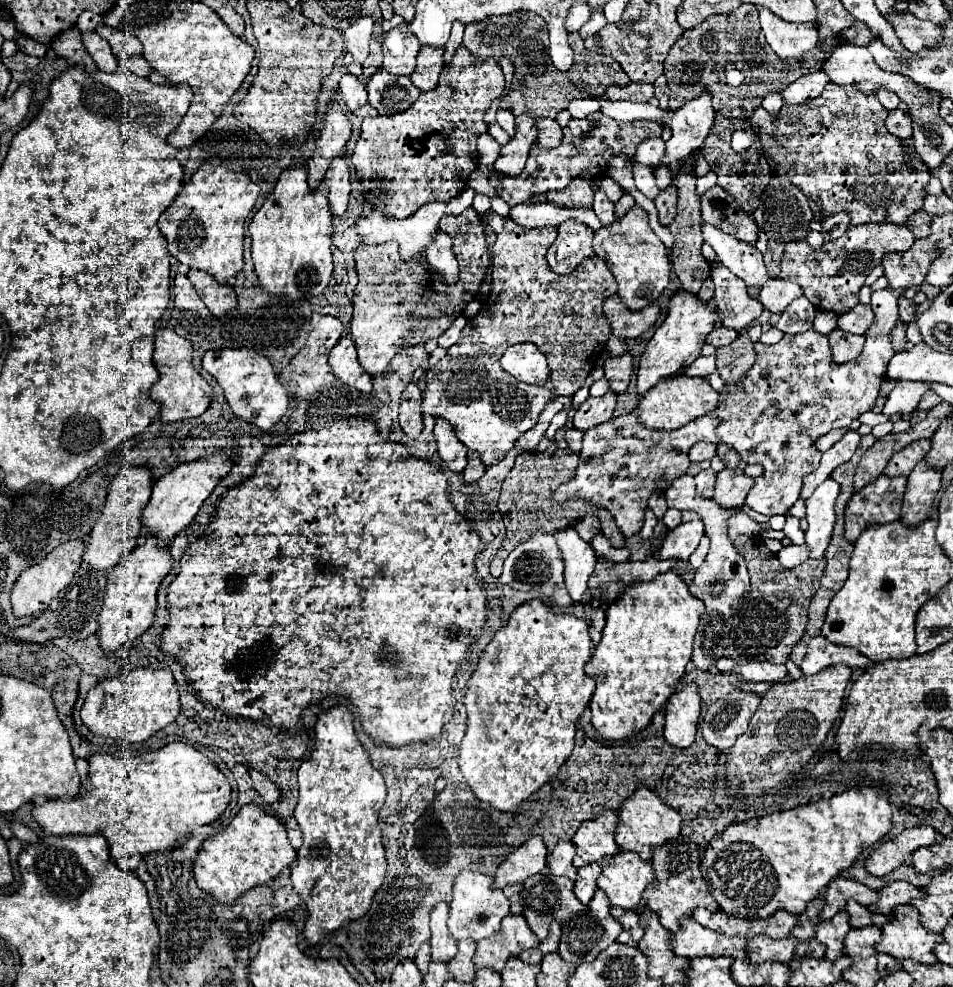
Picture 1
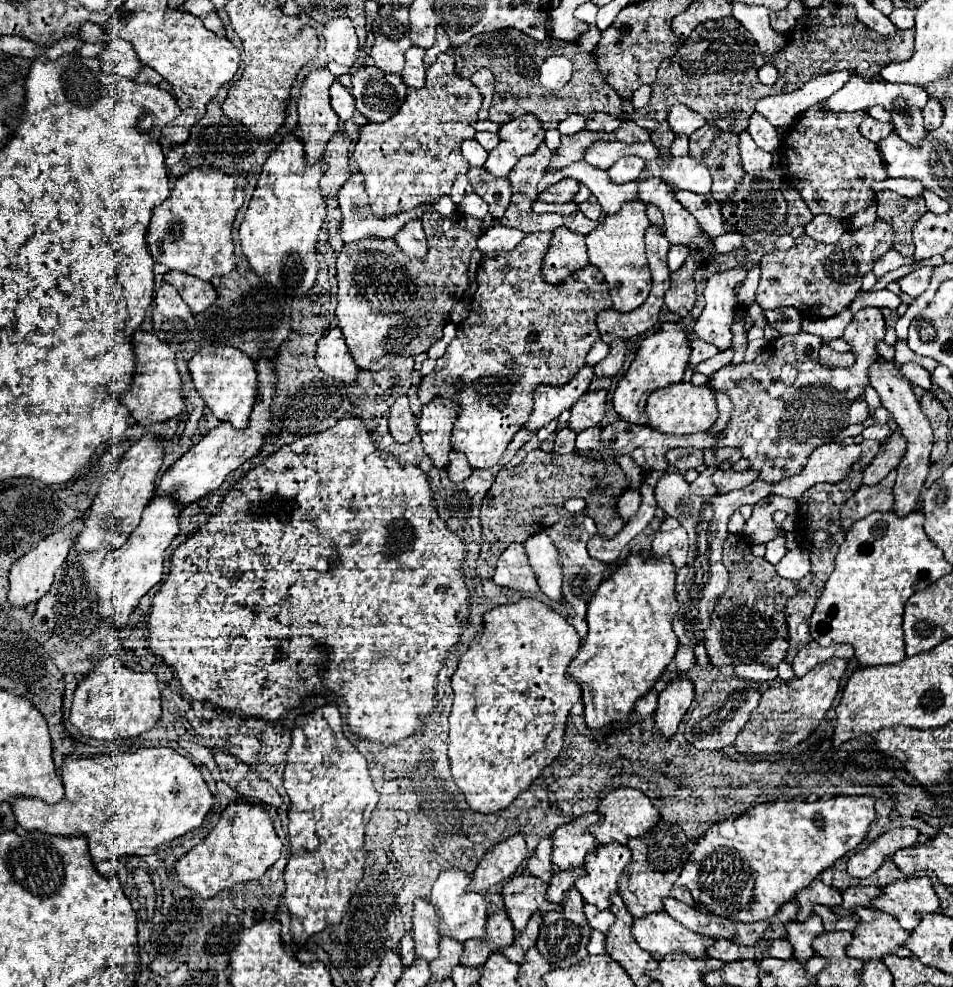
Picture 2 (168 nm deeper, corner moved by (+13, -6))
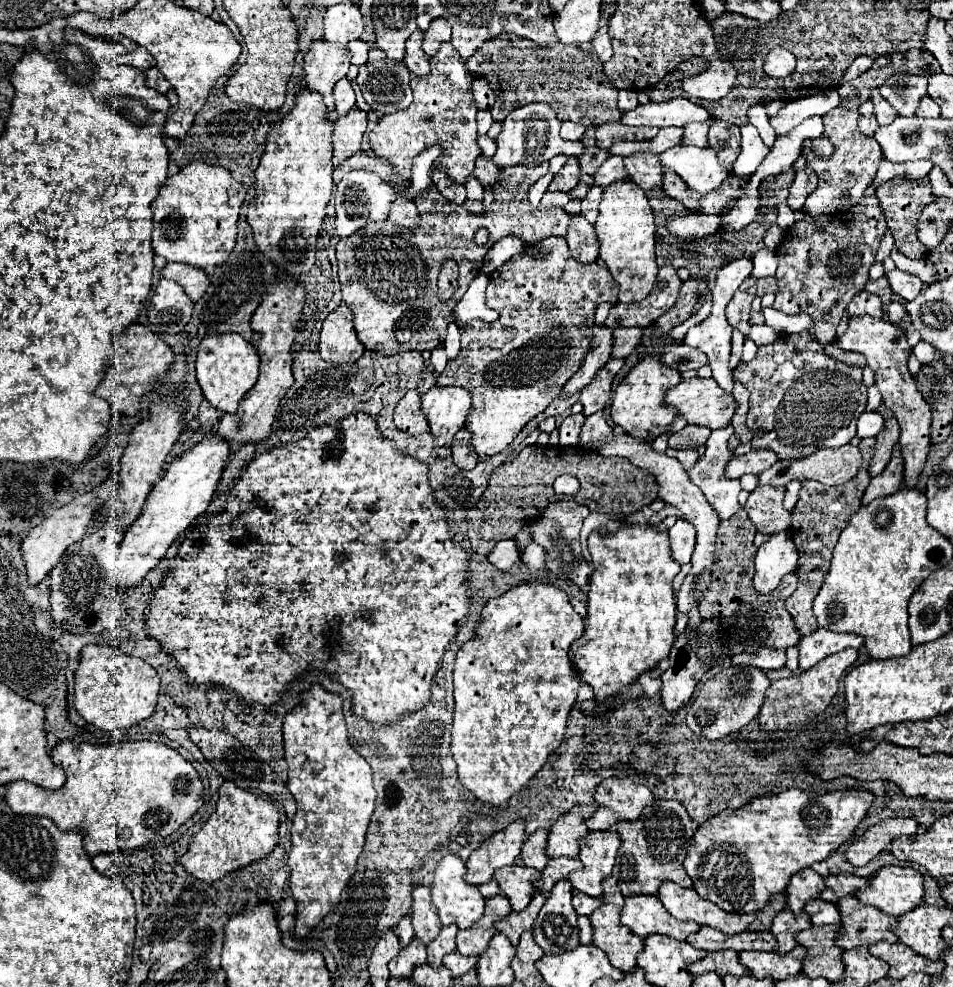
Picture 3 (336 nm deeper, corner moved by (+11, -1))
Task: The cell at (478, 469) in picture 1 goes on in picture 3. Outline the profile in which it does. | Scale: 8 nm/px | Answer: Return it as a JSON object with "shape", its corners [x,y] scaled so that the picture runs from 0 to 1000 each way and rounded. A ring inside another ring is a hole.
{"shape":[[[484,435],[477,441],[473,457],[475,457],[475,467],[480,473],[496,475],[501,471],[501,459],[498,455],[494,455],[494,439],[490,439],[490,435]]]}

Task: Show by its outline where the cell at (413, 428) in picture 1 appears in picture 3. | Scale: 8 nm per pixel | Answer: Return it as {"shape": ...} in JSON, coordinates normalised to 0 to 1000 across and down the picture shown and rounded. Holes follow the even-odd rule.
{"shape":[[[435,394],[427,396],[414,414],[414,431],[427,439],[448,439],[448,422],[442,414],[442,404]]]}

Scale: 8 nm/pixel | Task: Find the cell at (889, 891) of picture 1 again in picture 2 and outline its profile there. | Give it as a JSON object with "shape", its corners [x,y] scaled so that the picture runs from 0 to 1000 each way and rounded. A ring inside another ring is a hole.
{"shape":[[[897,898],[897,900],[889,900],[882,908],[885,908],[885,920],[893,922],[897,918],[914,918],[914,912],[924,908],[924,900],[920,900],[920,898]]]}

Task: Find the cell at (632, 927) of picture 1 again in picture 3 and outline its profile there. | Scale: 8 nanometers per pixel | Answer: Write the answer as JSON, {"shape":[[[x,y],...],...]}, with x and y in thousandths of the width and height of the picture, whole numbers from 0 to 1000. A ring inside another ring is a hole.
{"shape":[[[601,903],[601,921],[605,927],[620,927],[631,917],[631,911]]]}

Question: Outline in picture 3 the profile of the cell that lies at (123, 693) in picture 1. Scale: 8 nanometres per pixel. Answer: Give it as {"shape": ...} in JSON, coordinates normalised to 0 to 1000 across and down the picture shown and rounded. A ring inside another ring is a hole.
{"shape":[[[91,653],[85,658],[83,678],[79,680],[79,718],[91,733],[112,741],[146,735],[161,724],[165,704],[167,684],[152,670],[114,653]]]}

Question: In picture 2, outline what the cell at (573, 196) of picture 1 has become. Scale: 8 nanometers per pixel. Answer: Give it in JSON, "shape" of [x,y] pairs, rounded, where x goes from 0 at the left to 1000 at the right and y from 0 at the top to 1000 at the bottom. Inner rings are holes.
{"shape":[[[593,180],[593,182],[580,186],[578,190],[574,190],[572,195],[568,195],[568,197],[563,199],[563,203],[568,203],[568,205],[584,205],[584,207],[589,207],[589,205],[599,205],[601,199],[605,197],[609,187],[609,184],[601,182],[601,180]]]}

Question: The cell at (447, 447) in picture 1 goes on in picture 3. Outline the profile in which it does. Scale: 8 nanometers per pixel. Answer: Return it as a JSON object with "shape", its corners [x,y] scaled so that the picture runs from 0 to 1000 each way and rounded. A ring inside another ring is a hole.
{"shape":[[[452,392],[444,400],[444,416],[450,425],[459,451],[471,453],[477,439],[488,431],[494,414],[494,400],[484,392]]]}

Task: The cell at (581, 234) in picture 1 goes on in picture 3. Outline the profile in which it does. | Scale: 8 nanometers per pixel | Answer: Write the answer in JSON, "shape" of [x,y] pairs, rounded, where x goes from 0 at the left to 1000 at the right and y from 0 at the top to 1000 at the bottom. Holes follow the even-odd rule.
{"shape":[[[605,218],[599,222],[597,234],[595,234],[595,246],[601,262],[610,266],[622,266],[629,260],[629,246],[624,238],[624,230],[612,222],[612,218]]]}

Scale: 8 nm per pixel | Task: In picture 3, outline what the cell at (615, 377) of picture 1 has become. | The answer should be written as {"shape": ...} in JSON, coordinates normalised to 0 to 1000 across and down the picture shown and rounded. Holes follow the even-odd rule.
{"shape":[[[650,331],[643,335],[643,358],[641,362],[660,362],[662,356],[671,350],[675,333],[671,331]]]}

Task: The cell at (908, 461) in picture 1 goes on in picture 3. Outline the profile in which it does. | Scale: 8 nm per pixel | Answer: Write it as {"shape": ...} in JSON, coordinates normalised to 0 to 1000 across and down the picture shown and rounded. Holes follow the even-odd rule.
{"shape":[[[939,422],[929,427],[929,433],[924,435],[924,439],[918,445],[920,445],[918,459],[916,459],[916,465],[912,469],[912,481],[914,483],[922,481],[931,473],[931,469],[935,465],[935,457],[937,457],[939,449],[943,447],[943,431],[941,431]]]}

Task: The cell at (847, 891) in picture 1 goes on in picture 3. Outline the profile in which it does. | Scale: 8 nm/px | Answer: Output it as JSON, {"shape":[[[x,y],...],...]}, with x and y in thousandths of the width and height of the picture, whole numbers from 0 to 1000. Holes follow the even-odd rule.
{"shape":[[[841,880],[838,884],[834,884],[824,901],[826,907],[826,921],[834,927],[841,927],[843,917],[849,911],[859,909],[859,905],[866,901],[864,889],[859,884],[855,884],[853,880]]]}

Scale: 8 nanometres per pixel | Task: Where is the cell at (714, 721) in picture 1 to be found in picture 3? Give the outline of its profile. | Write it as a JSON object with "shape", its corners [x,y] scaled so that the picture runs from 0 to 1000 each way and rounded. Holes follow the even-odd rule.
{"shape":[[[771,674],[765,676],[761,680],[757,680],[754,684],[750,684],[748,688],[744,688],[731,702],[727,714],[721,720],[721,735],[729,745],[742,747],[742,749],[757,749],[761,745],[773,743],[778,737],[782,737],[788,728],[794,726],[801,708],[803,708],[803,700],[807,696],[807,688],[799,678],[792,676],[780,676],[780,674]]]}

